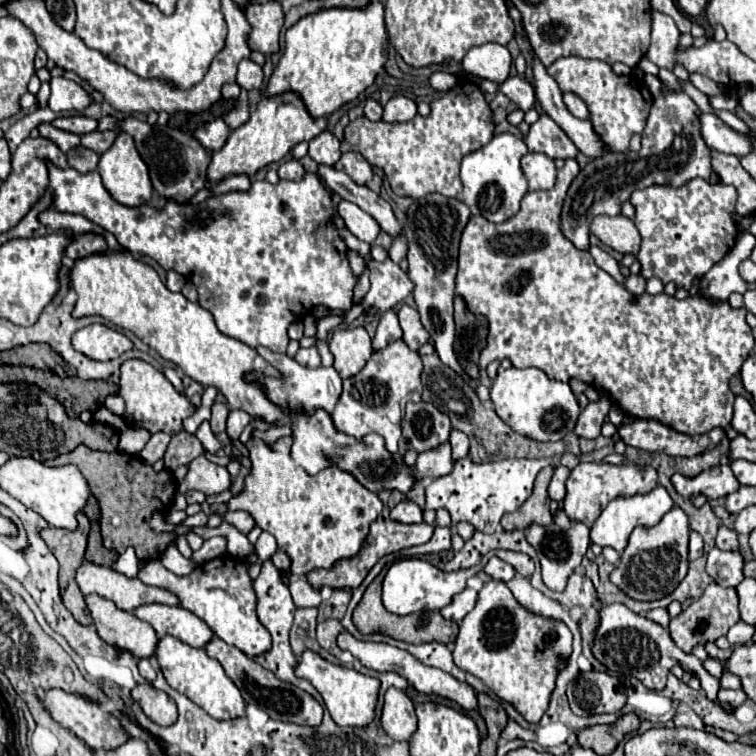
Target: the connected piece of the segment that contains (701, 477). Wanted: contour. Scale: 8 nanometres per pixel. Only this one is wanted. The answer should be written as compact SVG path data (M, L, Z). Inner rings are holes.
M717 464L709 470L703 470L701 474L697 474L697 478L685 478L685 474L673 474L671 484L683 498L703 494L709 500L723 498L739 488L739 482L733 476L729 464Z

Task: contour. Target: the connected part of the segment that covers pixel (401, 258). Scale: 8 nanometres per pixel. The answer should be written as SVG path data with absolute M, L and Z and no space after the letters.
M397 234L397 238L393 238L391 248L389 248L389 258L399 264L403 270L407 270L407 242L405 242L405 234Z

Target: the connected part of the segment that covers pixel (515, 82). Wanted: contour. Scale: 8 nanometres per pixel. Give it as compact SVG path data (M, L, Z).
M511 76L511 78L507 78L503 84L501 84L501 92L509 98L509 100L513 100L521 110L529 110L529 108L533 108L533 104L535 104L535 90L533 90L533 86L527 82L527 80L523 80L523 78L519 78L519 76Z

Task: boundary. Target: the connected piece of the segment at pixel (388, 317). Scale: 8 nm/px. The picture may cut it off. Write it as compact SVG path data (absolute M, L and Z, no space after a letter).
M389 310L379 320L377 334L373 338L373 350L383 350L385 346L389 346L391 342L397 342L397 340L401 340L401 328L397 322L397 314L393 310Z

